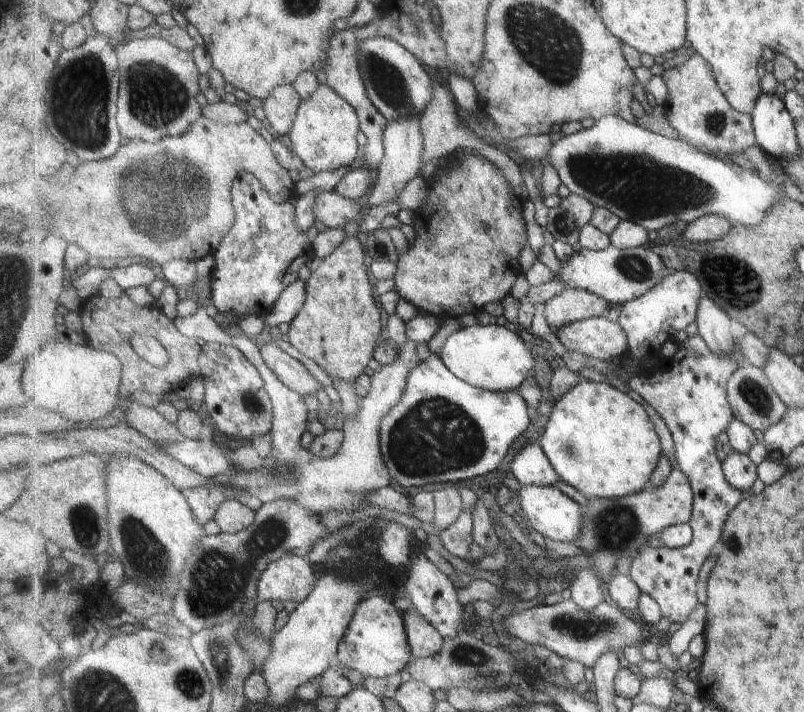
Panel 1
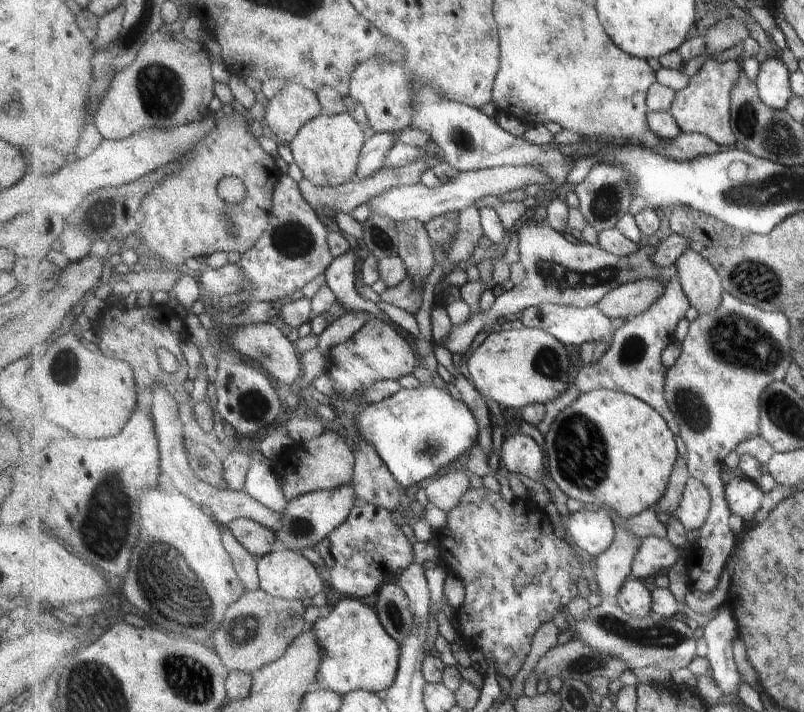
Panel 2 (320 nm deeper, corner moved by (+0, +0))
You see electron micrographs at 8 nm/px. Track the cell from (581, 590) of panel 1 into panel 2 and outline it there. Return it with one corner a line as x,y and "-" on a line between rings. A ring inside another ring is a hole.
616,526
616,540
612,547
596,558
595,580
602,598
616,601
625,581
632,577
635,555
643,541
630,530

